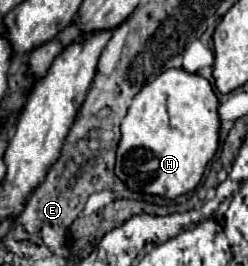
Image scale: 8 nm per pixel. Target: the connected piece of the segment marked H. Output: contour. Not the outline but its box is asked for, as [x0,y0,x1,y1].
[116,69,220,197]

